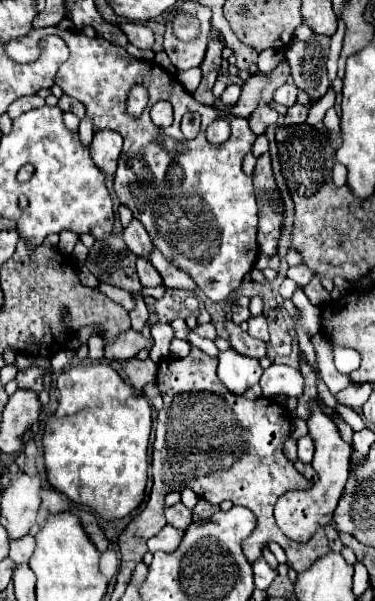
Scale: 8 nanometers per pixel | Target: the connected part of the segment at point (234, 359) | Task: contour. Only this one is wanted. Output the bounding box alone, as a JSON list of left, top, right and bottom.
[217,349,263,395]

